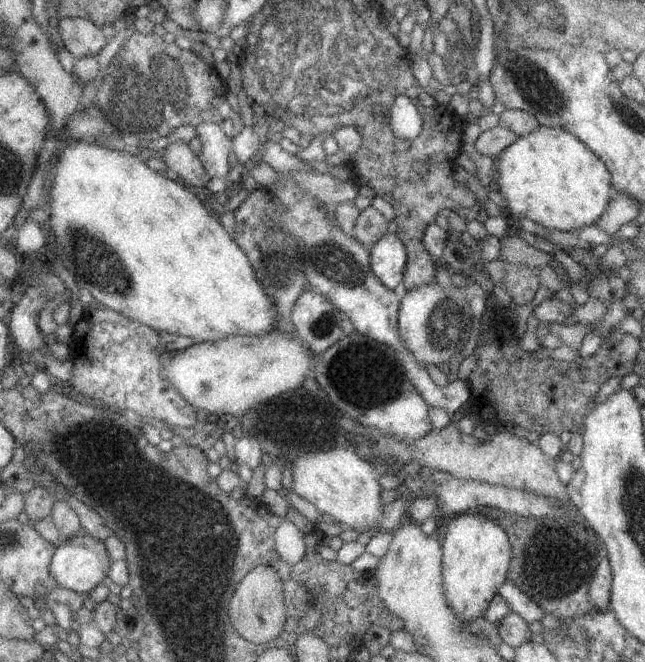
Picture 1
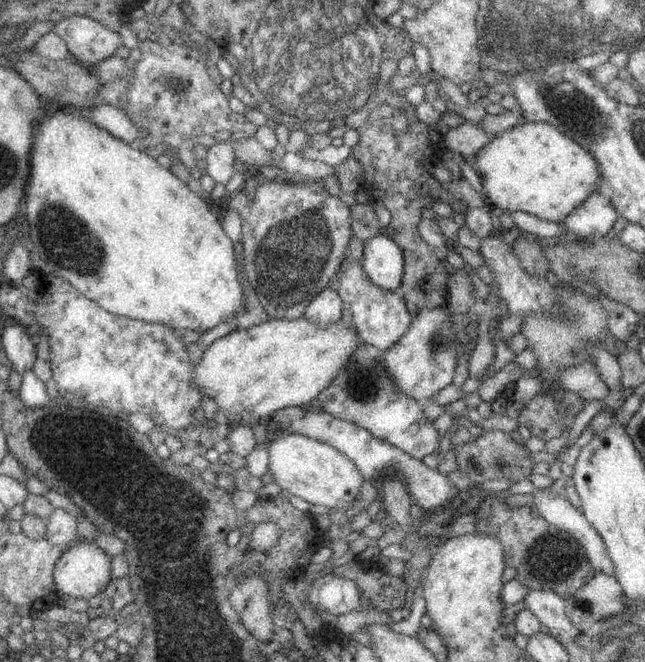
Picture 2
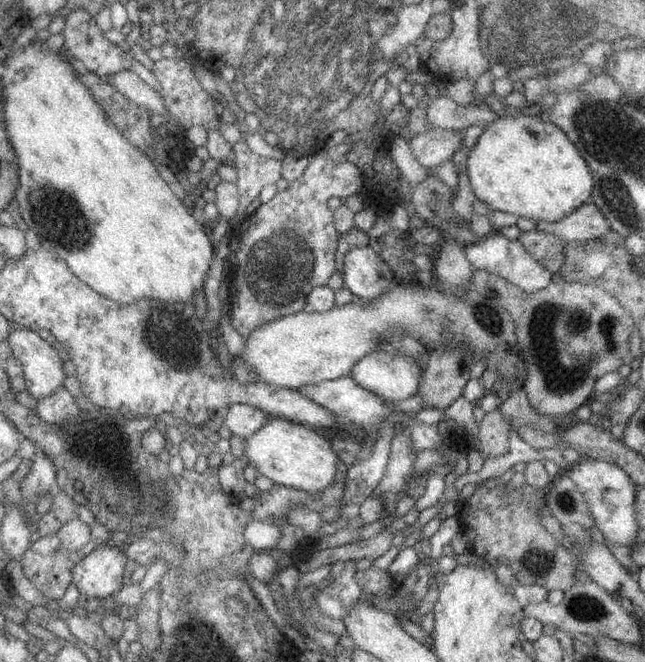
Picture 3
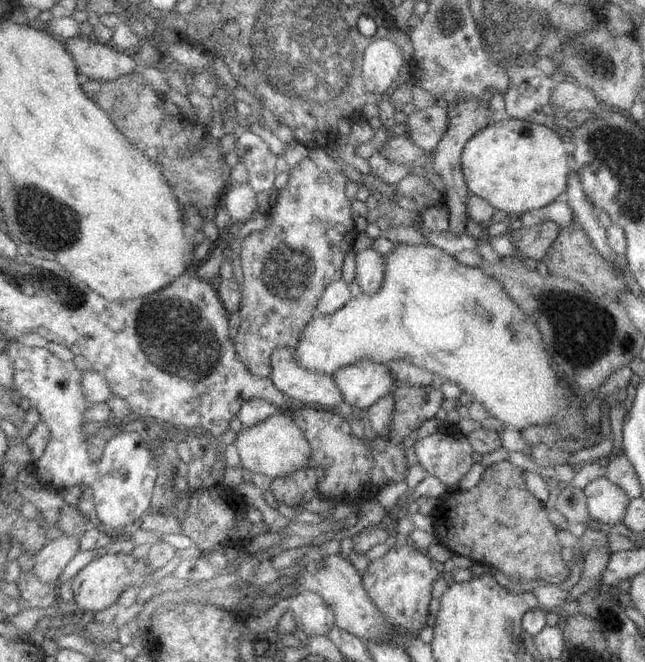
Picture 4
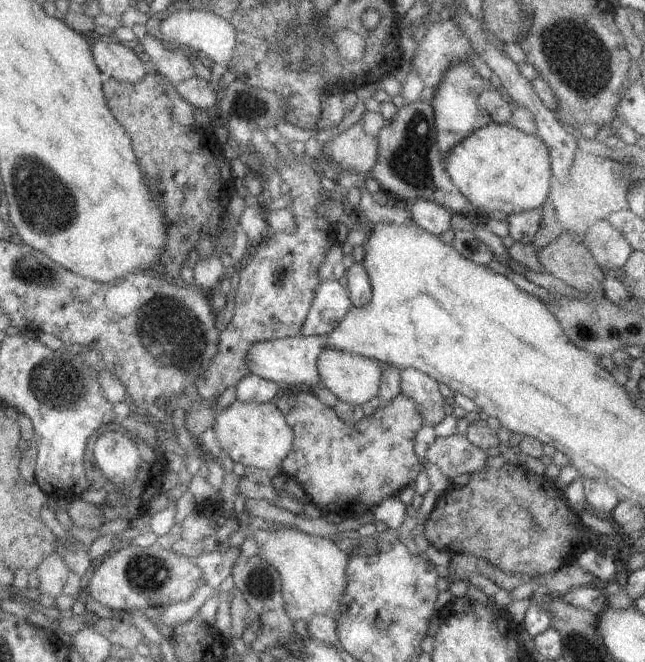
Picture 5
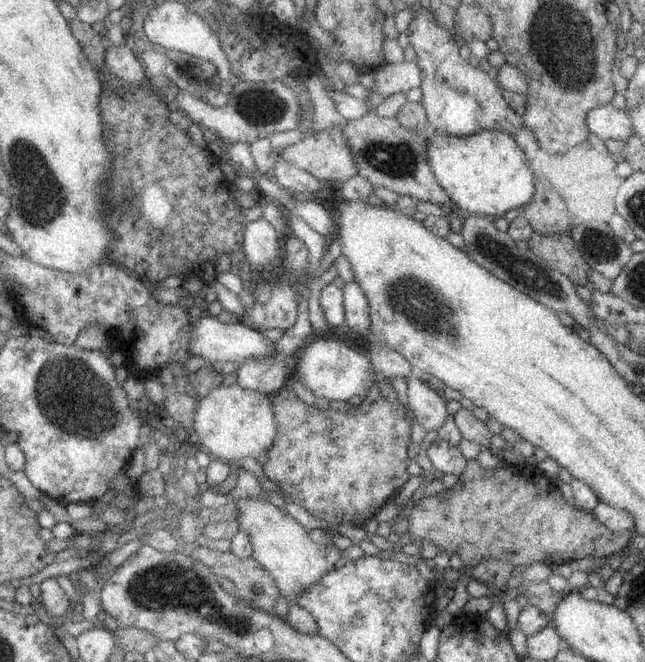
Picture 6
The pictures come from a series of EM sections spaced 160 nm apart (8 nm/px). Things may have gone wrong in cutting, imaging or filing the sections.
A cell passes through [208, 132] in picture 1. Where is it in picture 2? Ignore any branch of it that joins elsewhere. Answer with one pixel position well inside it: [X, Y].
[220, 163]

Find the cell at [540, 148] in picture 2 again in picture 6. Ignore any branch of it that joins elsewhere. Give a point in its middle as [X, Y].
[486, 175]

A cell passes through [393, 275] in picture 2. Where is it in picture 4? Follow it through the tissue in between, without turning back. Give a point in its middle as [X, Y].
[369, 274]

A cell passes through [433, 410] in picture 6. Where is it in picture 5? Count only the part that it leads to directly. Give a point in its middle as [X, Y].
[423, 391]

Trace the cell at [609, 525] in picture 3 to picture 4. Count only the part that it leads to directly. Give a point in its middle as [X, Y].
[605, 501]

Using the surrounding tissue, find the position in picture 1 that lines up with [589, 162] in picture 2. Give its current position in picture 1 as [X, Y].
[588, 166]

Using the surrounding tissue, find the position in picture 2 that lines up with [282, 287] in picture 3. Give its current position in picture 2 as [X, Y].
[296, 285]

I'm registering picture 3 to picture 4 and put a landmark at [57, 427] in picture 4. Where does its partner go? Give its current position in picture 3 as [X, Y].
[60, 423]

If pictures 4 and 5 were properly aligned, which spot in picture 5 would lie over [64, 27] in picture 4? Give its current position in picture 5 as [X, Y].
[77, 23]

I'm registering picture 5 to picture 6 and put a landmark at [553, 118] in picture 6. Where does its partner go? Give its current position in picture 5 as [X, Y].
[557, 115]

